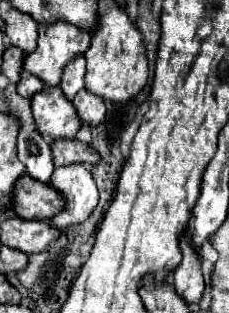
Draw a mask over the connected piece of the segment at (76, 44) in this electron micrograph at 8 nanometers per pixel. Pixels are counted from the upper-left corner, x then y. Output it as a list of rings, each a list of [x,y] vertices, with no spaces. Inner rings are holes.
[[[58,20],[54,24],[38,24],[38,48],[24,56],[24,68],[28,72],[22,70],[20,74],[20,80],[16,84],[18,94],[24,98],[32,98],[36,92],[44,88],[44,82],[50,86],[58,86],[66,60],[70,60],[70,56],[84,54],[86,46],[90,46],[90,38],[90,32],[84,32],[74,24],[66,24],[64,20]]]

